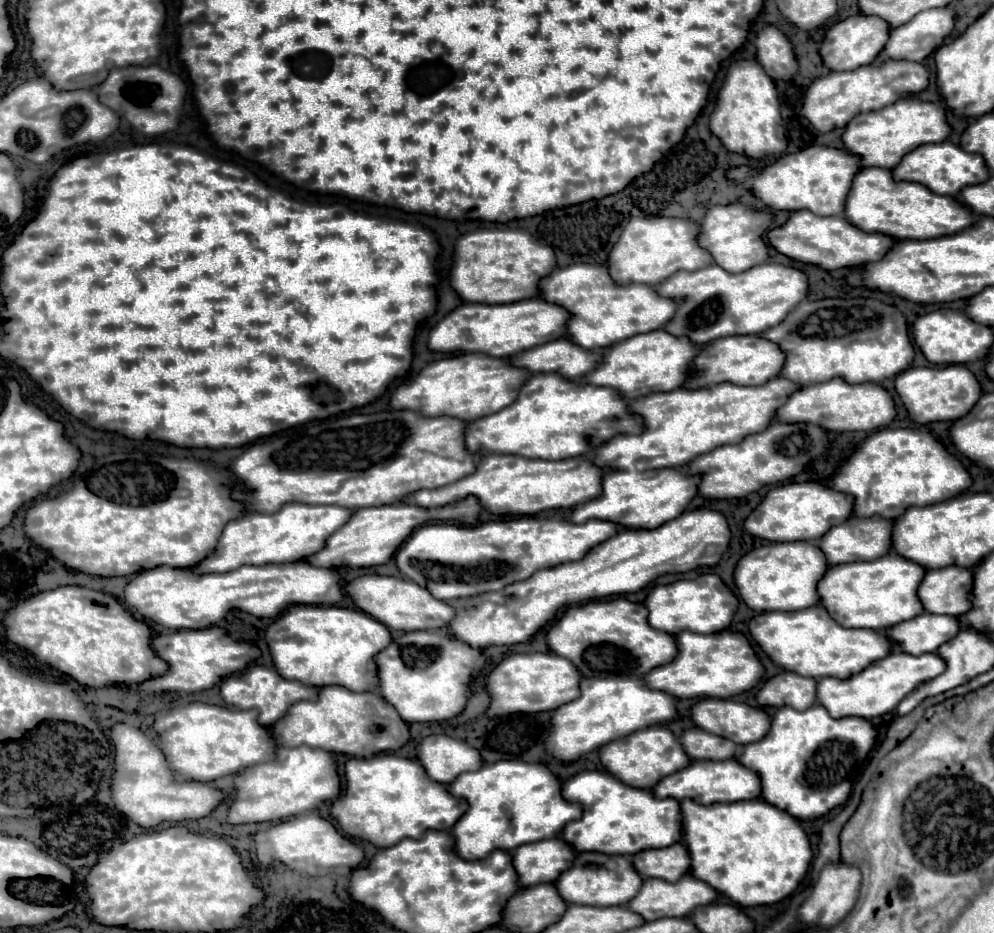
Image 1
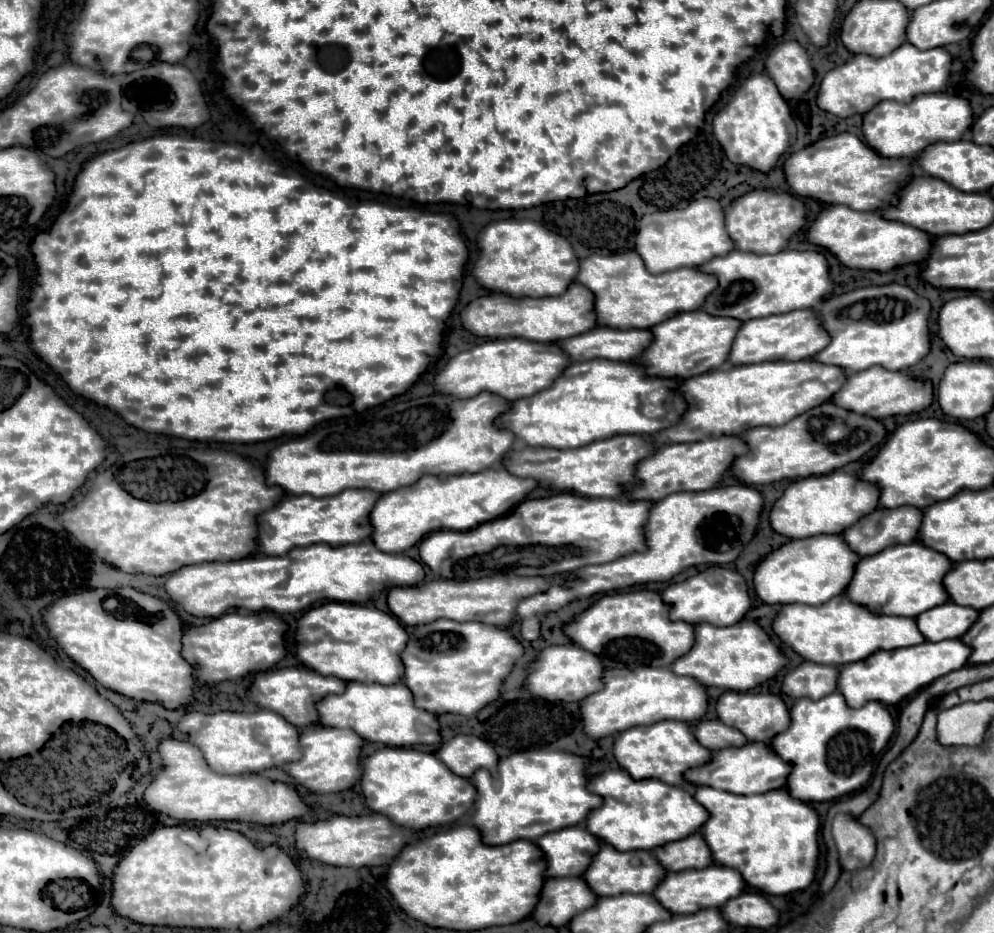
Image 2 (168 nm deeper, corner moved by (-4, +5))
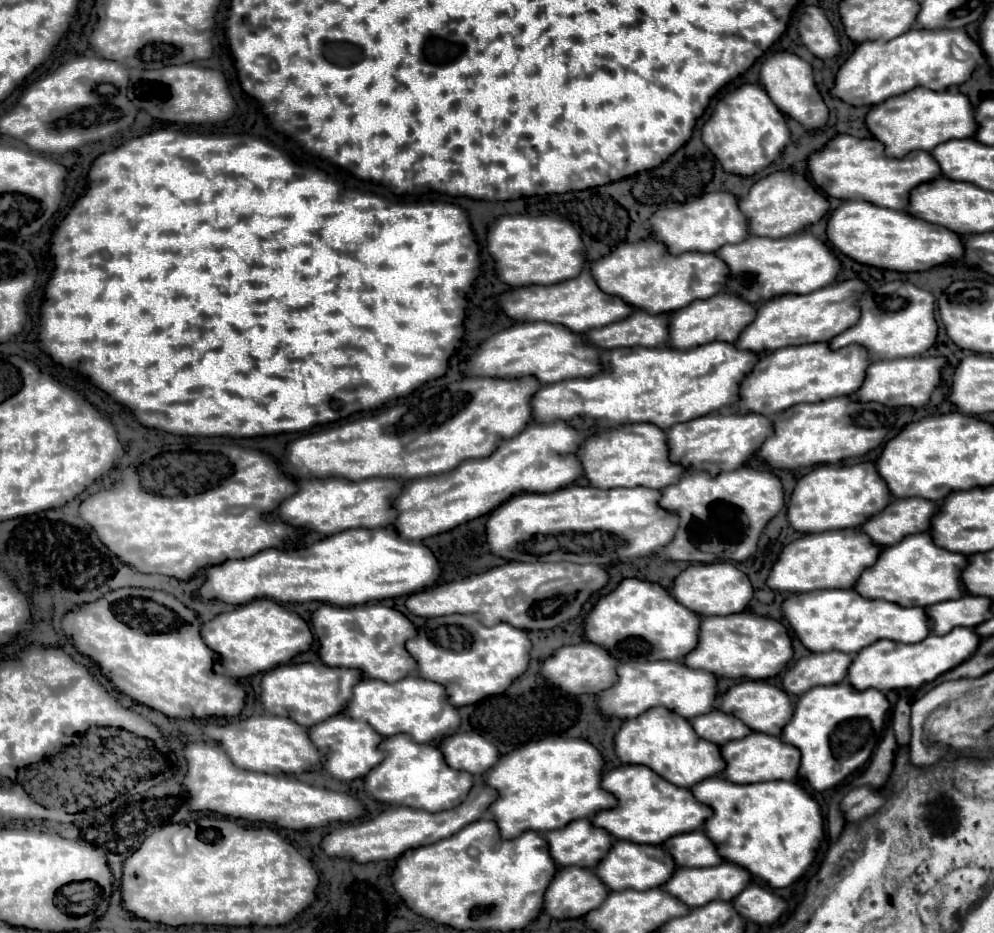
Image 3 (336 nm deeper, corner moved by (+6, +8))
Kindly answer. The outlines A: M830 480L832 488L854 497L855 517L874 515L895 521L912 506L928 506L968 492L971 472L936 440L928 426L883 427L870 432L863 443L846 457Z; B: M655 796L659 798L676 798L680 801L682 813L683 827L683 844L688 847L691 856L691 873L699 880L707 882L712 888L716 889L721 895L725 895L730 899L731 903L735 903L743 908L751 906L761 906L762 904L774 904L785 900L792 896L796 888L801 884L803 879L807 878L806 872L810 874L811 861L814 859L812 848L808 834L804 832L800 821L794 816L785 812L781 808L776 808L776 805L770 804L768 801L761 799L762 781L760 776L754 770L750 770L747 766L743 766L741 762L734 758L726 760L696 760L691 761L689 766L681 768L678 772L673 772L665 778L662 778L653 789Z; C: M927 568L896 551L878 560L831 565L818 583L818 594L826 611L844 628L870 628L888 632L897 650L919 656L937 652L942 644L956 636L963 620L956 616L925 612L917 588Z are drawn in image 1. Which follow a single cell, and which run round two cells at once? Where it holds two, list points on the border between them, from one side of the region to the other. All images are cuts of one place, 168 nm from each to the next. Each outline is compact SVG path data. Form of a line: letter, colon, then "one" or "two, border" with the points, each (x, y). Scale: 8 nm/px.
A: one
B: two, border (760, 798), (726, 802), (716, 801), (709, 804), (697, 803), (688, 797), (680, 801)
C: two, border (924, 610), (914, 617), (896, 623), (888, 631)

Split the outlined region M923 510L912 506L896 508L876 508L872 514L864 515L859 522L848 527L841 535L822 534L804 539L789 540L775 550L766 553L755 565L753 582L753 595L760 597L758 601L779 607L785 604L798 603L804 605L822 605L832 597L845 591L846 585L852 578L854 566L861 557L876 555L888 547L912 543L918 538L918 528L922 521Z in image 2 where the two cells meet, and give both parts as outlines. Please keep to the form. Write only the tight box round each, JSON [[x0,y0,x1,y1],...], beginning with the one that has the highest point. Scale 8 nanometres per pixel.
[[841,506,923,557],[753,534,860,607]]

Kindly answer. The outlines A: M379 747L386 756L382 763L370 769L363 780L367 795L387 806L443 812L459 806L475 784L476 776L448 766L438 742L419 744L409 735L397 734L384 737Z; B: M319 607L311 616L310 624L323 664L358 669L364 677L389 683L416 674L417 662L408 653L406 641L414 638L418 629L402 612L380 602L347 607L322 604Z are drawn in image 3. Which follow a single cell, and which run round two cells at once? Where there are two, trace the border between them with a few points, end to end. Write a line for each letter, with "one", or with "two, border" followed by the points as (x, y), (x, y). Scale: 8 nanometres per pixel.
A: one
B: one

